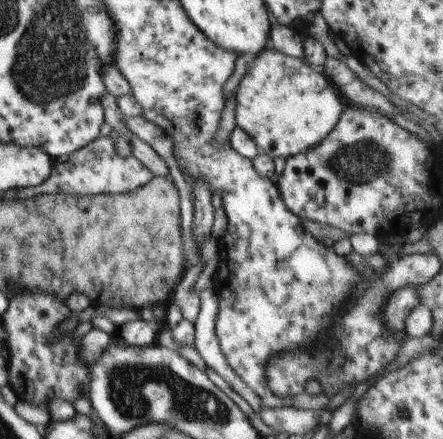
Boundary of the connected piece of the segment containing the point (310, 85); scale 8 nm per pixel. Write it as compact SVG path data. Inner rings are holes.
M263 48L251 60L251 67L245 70L234 91L234 125L244 131L272 159L287 159L317 145L337 123L346 106L334 85L321 71L306 64L301 58L285 55L273 48Z

